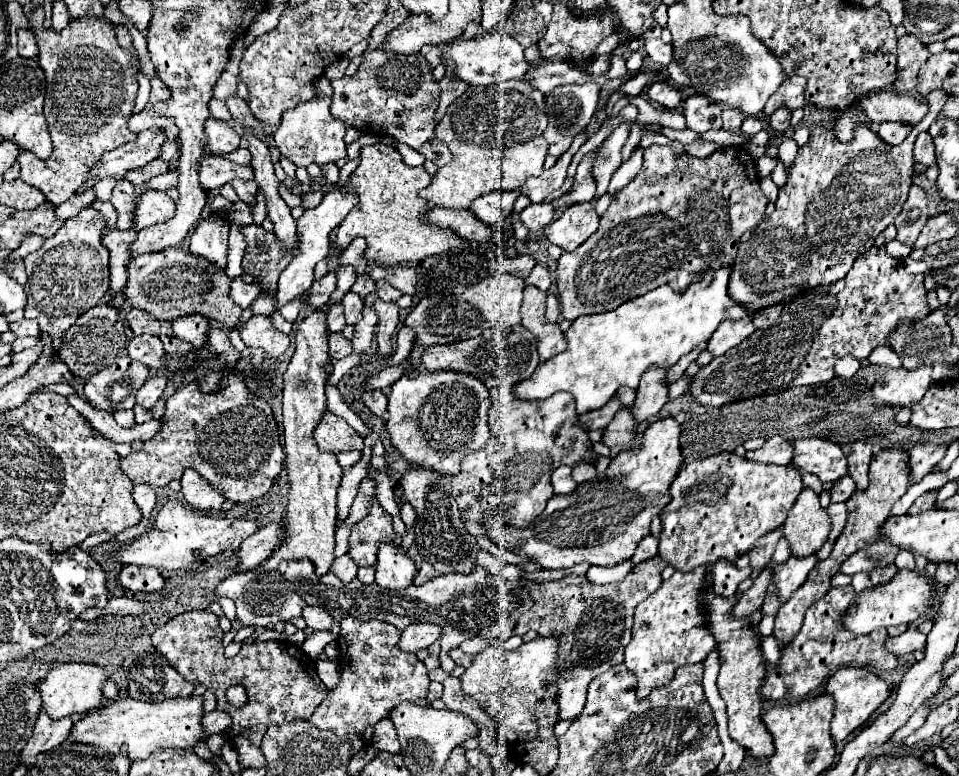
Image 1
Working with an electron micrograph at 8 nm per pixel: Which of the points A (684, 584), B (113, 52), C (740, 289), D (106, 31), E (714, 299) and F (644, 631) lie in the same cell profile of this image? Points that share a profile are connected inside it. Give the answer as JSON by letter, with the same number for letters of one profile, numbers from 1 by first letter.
{"A":1,"B":2,"C":3,"D":2,"E":4,"F":1}

